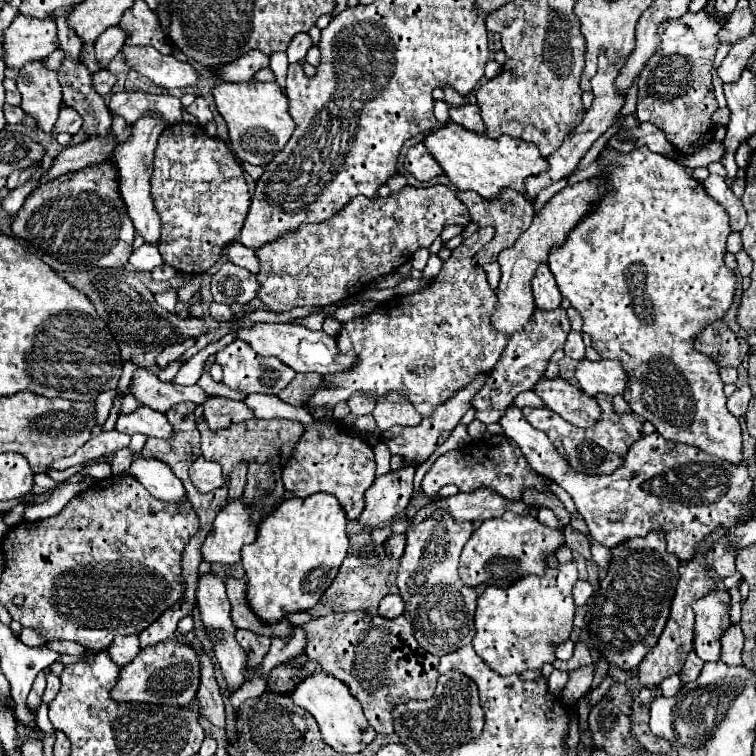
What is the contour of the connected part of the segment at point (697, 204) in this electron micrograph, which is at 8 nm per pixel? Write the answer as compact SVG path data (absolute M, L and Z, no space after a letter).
M604 147L602 153L600 153L600 161L606 163L598 171L598 177L604 183L602 199L574 227L574 231L570 231L566 241L562 245L558 245L558 247L552 247L550 255L548 255L548 265L550 265L550 271L552 271L554 279L556 279L556 283L558 283L558 289L562 293L562 297L566 297L572 303L572 307L582 315L582 319L584 319L582 331L592 337L592 341L594 341L592 347L600 353L600 357L602 359L618 359L622 363L622 367L626 367L626 371L630 375L630 383L626 383L624 399L626 399L626 403L630 405L630 409L636 415L650 421L662 437L674 441L674 443L684 443L684 445L698 447L698 449L706 451L708 455L714 455L718 459L726 459L728 463L744 463L744 459L742 459L742 429L740 429L738 419L726 407L726 395L722 391L724 383L720 381L718 365L710 357L706 357L706 355L702 355L700 351L694 349L696 335L708 323L712 323L716 319L722 319L726 309L732 305L734 287L736 287L736 275L724 265L726 239L730 235L728 215L726 215L726 211L722 209L722 205L718 201L714 201L710 195L706 195L702 183L696 181L694 177L690 177L680 163L676 163L674 159L668 159L664 155L652 153L646 147L634 149L630 153L622 153L622 151L614 151L612 147Z

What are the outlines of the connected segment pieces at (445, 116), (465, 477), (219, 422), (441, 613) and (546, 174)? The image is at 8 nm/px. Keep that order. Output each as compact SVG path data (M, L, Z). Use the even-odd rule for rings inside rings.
M435 101L433 112L441 125L450 121L449 107L445 101Z
M508 439L499 445L492 445L488 441L472 441L460 449L448 451L442 457L438 457L422 481L422 491L426 497L434 499L440 487L444 485L456 485L462 493L486 487L502 495L504 499L514 501L522 501L522 493L530 487L534 487L536 491L550 491L550 479L538 475L536 471L530 471L520 448Z
M208 397L202 403L202 407L204 407L202 417L210 431L220 431L234 423L254 417L254 413L242 401L234 401L228 397Z
M436 511L430 519L420 523L418 527L412 527L406 535L406 549L398 565L398 579L396 585L400 589L400 595L406 603L404 615L410 619L414 627L416 641L432 655L446 655L450 651L456 651L464 645L468 645L474 637L474 611L476 611L476 591L472 587L466 587L458 577L458 557L464 547L464 543L470 539L474 527L472 523L454 523L450 515Z
M600 55L600 67L598 67L598 73L596 73L594 79L592 79L594 103L592 103L590 111L584 115L582 123L580 123L576 129L572 129L572 133L570 133L570 135L566 137L566 141L558 147L558 151L554 151L552 155L546 157L548 169L542 171L542 175L532 175L530 179L526 179L526 199L528 199L528 201L534 199L544 187L556 183L558 179L564 179L564 177L572 175L572 173L576 171L578 161L584 157L584 153L590 149L590 145L592 145L600 135L604 135L606 129L610 129L610 127L614 125L614 119L616 119L618 111L620 111L622 105L624 105L624 99L622 99L622 97L616 93L616 89L612 87L612 85L614 85L614 79L616 79L616 75L618 75L618 71L620 71L620 67L622 67L622 63L624 63L624 61L620 61L618 65L608 65L606 57Z

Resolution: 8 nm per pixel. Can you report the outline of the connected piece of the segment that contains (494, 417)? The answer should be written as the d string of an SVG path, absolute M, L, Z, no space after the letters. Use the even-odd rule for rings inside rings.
M496 410L476 411L475 418L488 425L491 423L497 423L504 413L505 411Z

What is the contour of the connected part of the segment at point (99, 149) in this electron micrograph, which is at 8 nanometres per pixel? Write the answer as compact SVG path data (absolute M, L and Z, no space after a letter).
M112 131L106 137L94 137L94 139L86 139L78 145L68 145L64 151L60 151L54 161L52 167L40 177L38 185L48 183L64 173L72 173L72 171L80 171L84 167L96 165L104 159L108 159L112 155L116 147L116 141L112 137Z

